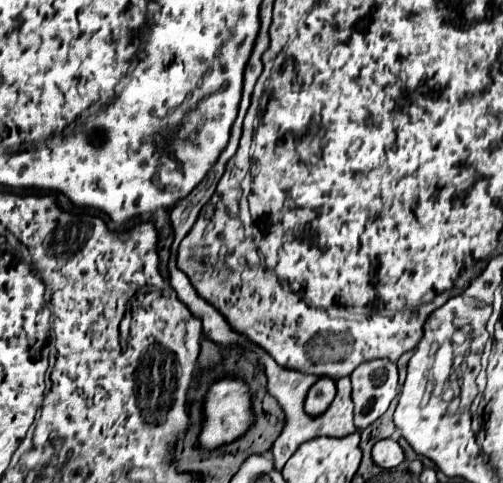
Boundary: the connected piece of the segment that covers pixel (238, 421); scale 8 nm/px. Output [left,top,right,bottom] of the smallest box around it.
[200,379,252,449]

